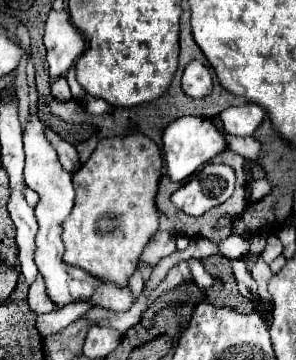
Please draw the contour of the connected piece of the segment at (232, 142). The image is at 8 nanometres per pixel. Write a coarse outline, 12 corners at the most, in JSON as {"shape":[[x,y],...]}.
{"shape":[[224,135],[230,151],[258,159],[260,143],[254,137]]}

